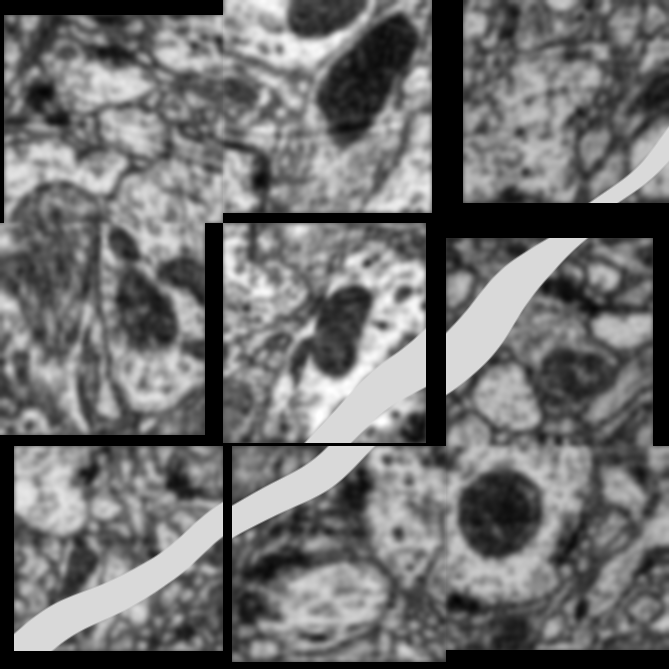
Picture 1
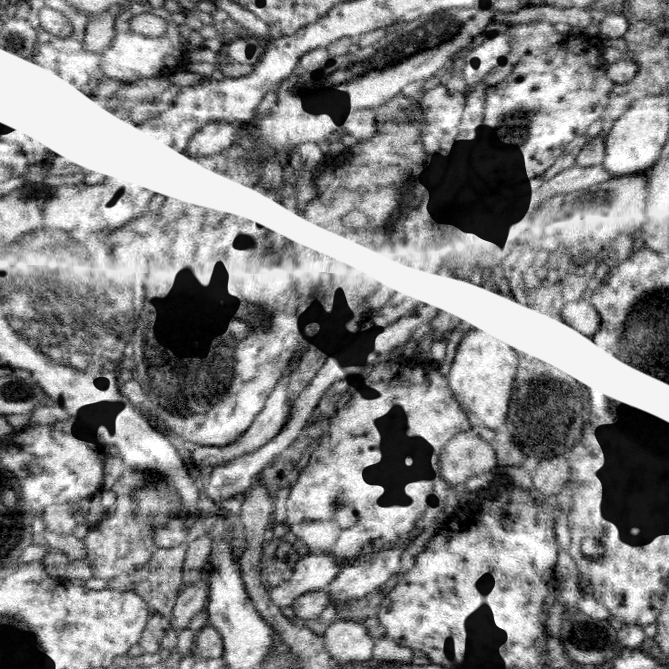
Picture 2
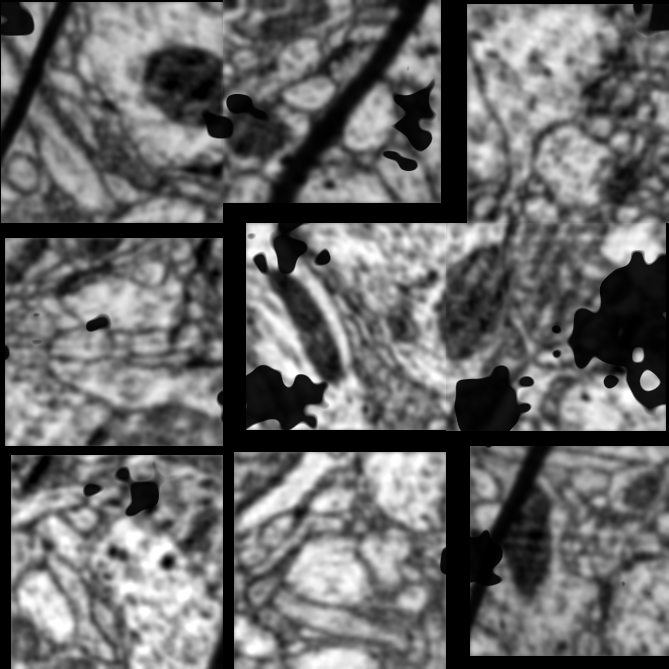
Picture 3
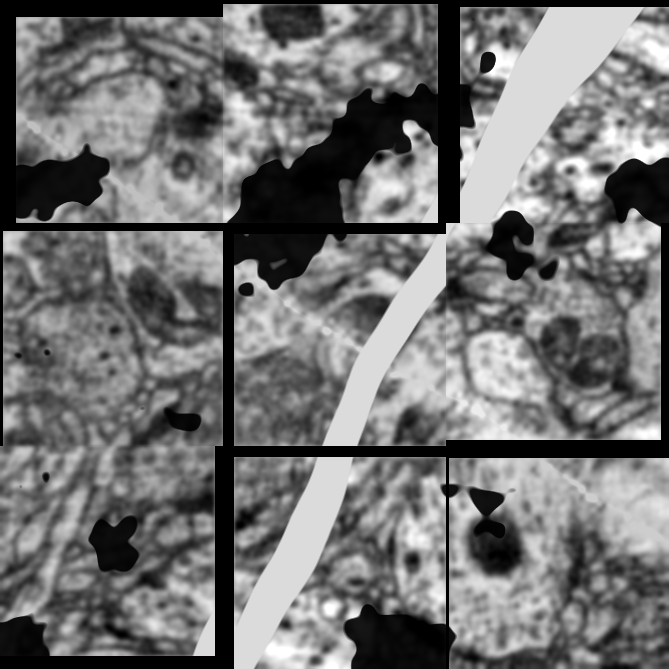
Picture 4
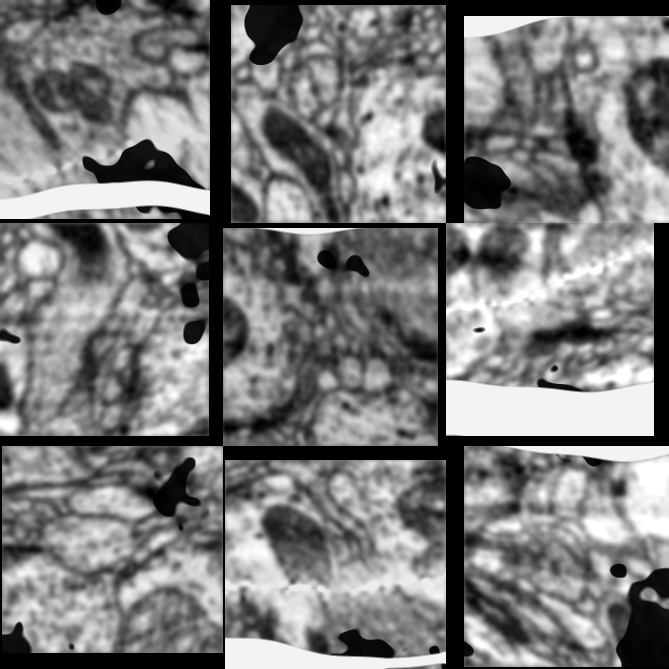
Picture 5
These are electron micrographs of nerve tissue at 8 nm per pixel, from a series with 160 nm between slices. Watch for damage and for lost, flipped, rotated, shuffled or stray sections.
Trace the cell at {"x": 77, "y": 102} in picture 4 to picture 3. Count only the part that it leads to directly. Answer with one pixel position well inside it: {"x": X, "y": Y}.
{"x": 80, "y": 344}

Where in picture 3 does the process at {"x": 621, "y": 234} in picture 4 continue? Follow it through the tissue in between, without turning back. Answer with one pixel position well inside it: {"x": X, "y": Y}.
{"x": 46, "y": 606}

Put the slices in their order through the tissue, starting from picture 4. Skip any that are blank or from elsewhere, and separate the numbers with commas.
4, 5, 1, 3, 2

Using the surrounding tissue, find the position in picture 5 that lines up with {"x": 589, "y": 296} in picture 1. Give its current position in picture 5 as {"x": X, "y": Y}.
{"x": 50, "y": 20}

